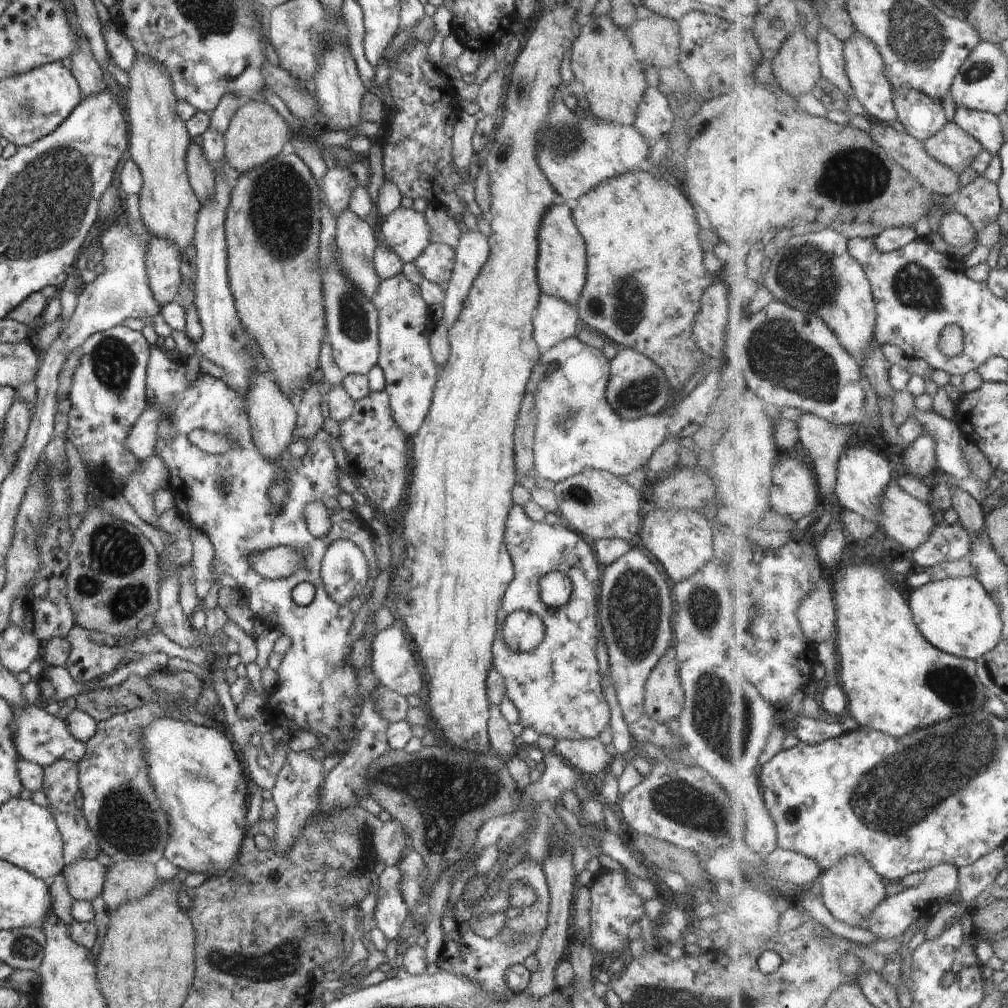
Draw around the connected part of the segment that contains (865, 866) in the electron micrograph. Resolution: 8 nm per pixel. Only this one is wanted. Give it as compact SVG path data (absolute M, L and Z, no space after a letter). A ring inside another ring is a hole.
M850 855L841 863L825 869L818 882L822 886L822 902L831 914L838 920L859 928L869 922L869 916L873 915L887 897L888 888L884 884L884 876L864 855Z

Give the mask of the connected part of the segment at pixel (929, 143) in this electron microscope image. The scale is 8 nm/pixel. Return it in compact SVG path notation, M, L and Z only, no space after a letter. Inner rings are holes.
M955 120L950 121L937 135L925 140L924 146L928 153L958 174L973 166L986 149L981 140L966 132Z

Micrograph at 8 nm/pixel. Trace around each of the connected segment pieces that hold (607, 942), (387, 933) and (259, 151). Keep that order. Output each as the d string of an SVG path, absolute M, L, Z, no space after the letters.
M610 870L605 873L599 871L592 877L594 882L589 888L592 902L588 943L591 945L592 952L595 952L598 957L600 954L600 958L606 959L612 951L623 950L626 945L629 946L631 940L627 937L628 930L634 922L644 916L645 902L633 894L627 881L620 873Z
M396 865L385 868L378 879L376 905L373 918L387 940L397 940L400 944L400 928L407 916L407 908L400 894L401 872Z
M244 100L224 132L225 158L239 174L251 171L287 150L291 135L286 120L266 100Z

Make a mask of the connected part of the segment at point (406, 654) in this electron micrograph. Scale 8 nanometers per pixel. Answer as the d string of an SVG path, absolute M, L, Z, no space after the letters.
M398 622L382 630L376 630L371 642L371 650L372 672L380 684L391 688L405 697L408 694L424 694L425 680L423 668L418 656L416 656L414 644Z

